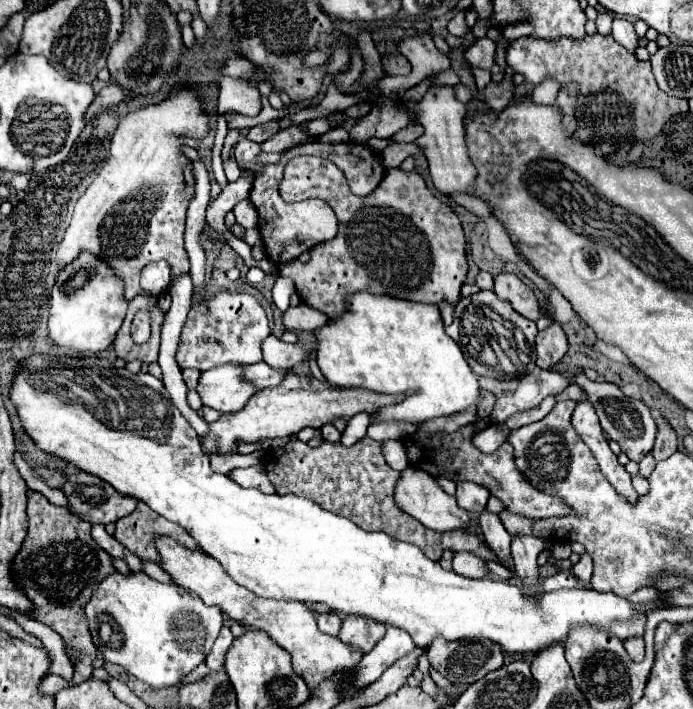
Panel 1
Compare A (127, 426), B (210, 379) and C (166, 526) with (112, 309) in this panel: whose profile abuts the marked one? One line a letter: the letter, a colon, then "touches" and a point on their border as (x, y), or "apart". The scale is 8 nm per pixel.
A: touches (83, 355)
B: apart
C: apart

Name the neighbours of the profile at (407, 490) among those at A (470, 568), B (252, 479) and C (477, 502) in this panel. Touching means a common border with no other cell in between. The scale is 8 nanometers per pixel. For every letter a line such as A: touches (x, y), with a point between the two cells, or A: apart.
A: apart
B: apart
C: touches (461, 506)

